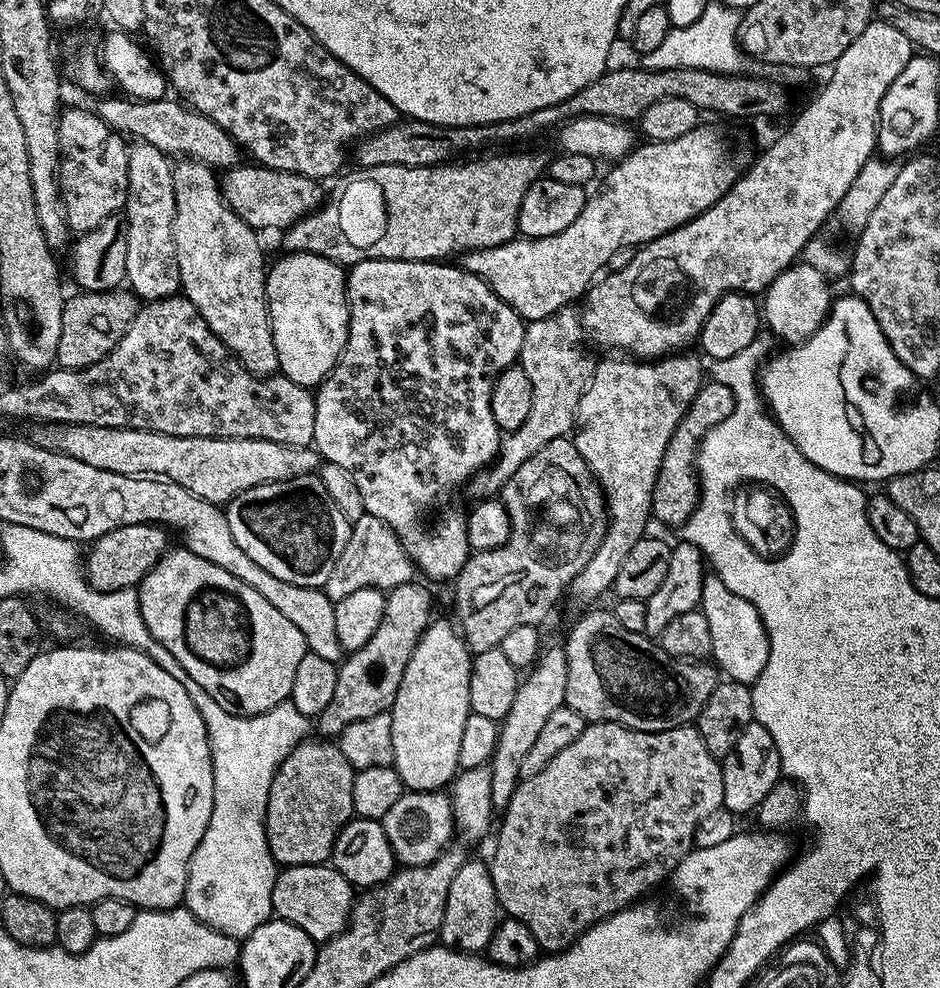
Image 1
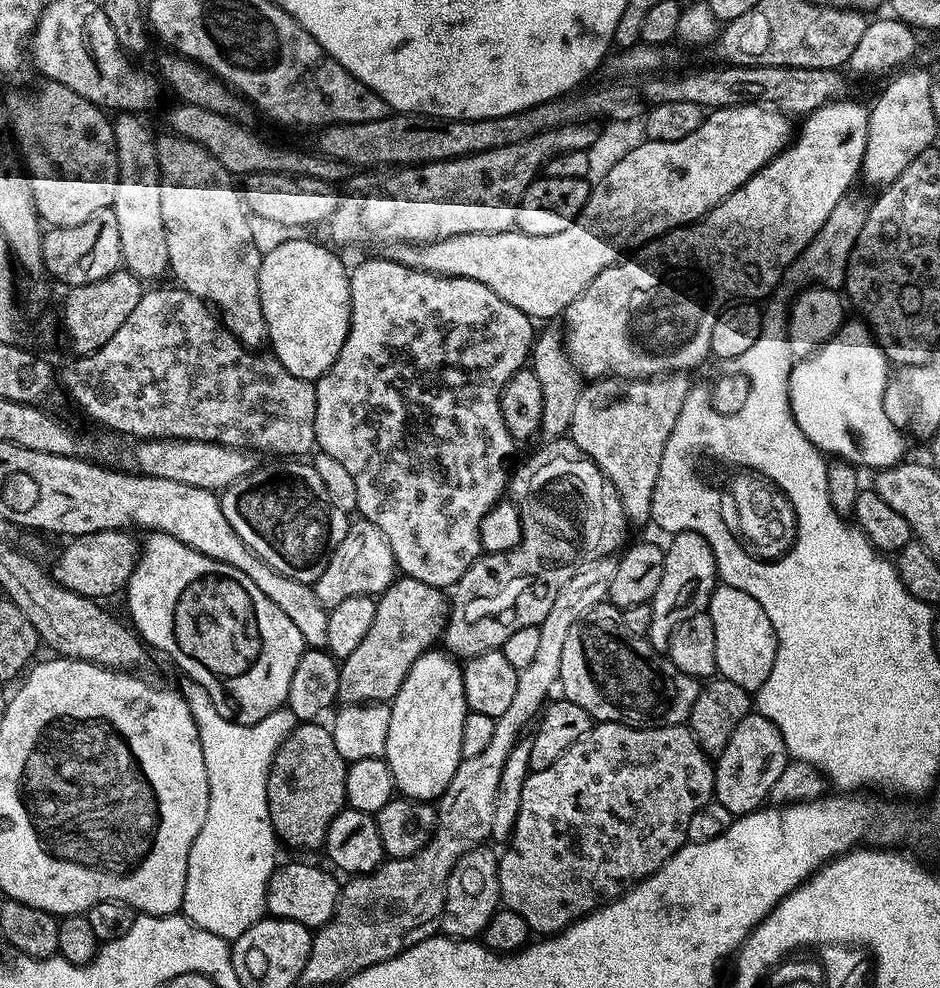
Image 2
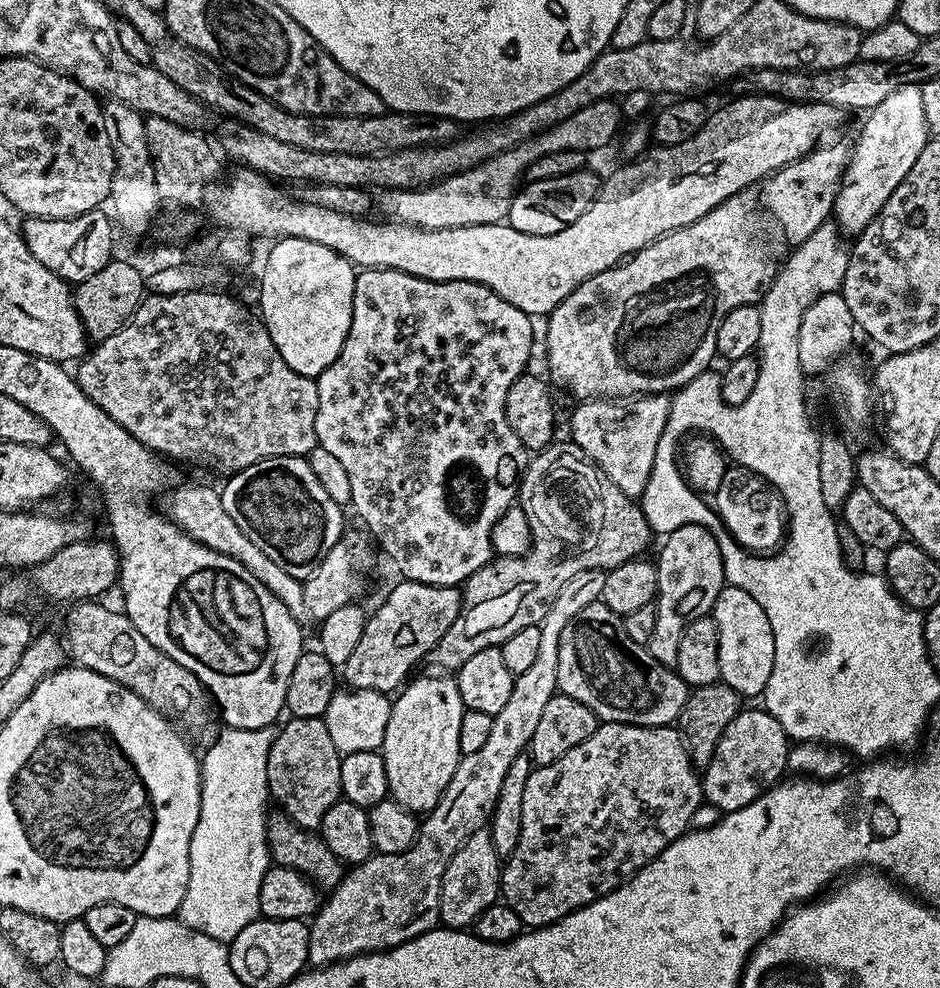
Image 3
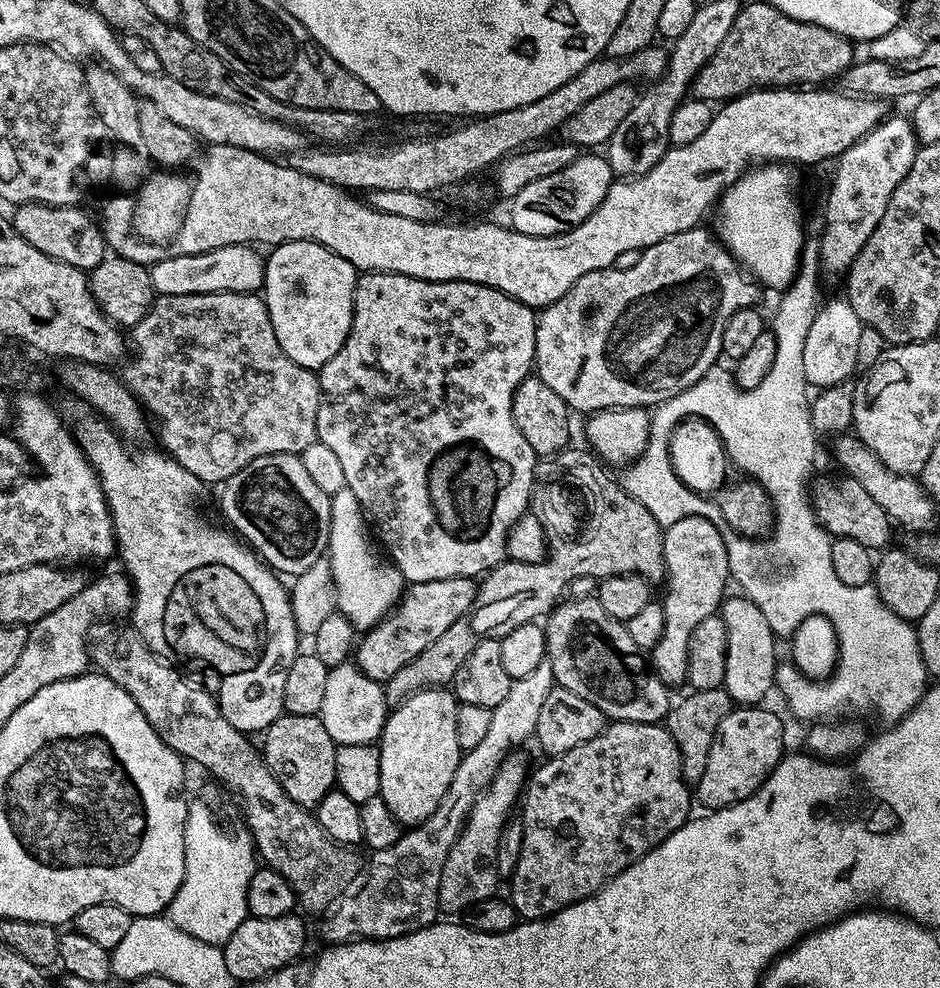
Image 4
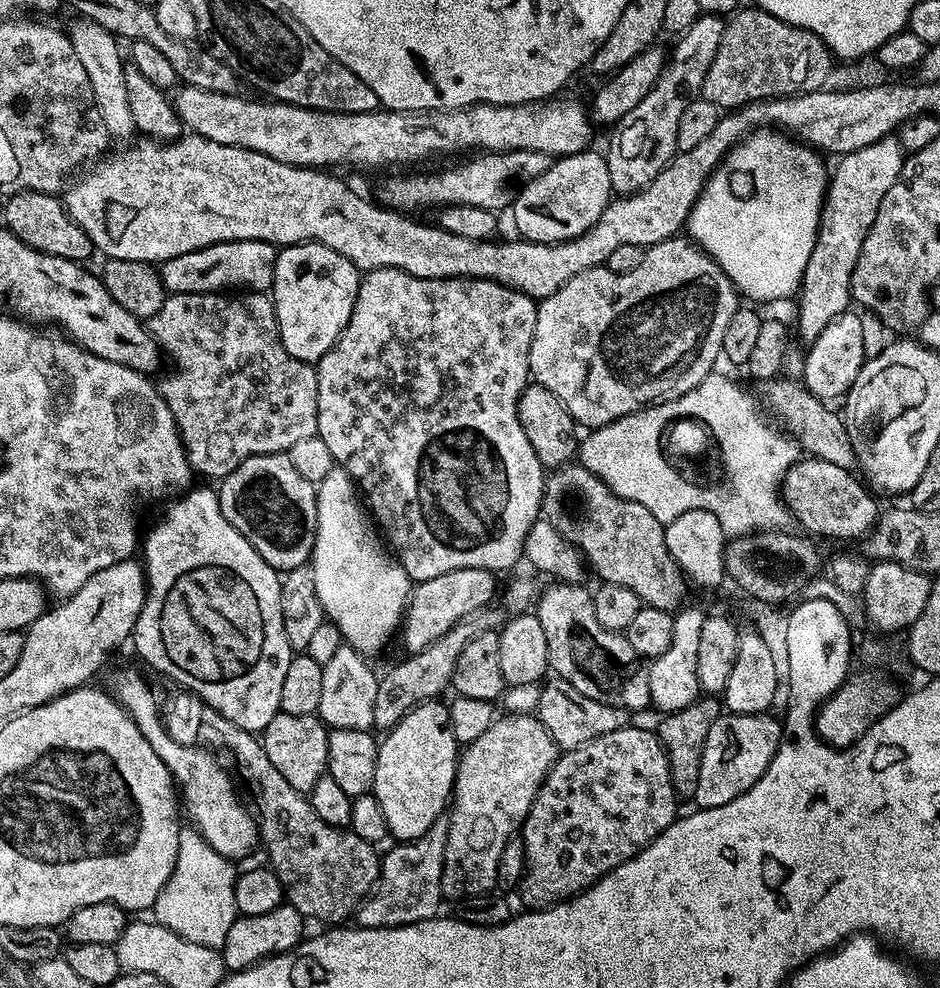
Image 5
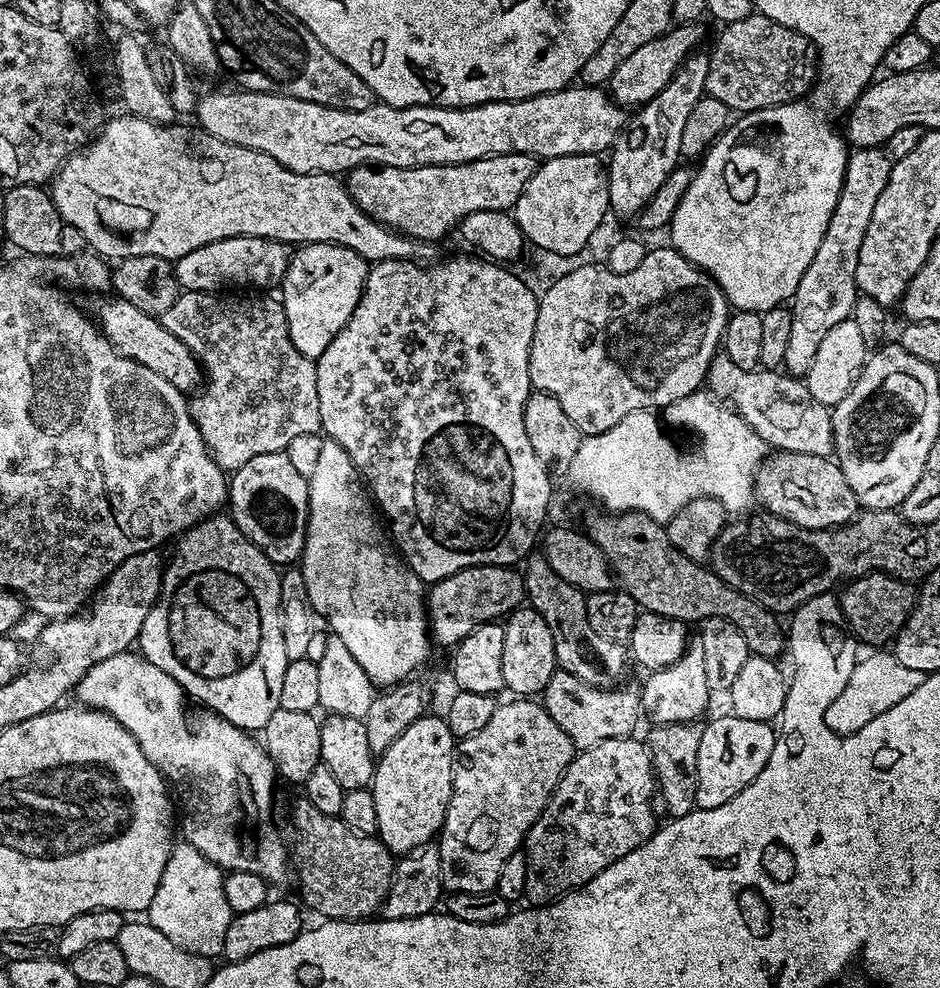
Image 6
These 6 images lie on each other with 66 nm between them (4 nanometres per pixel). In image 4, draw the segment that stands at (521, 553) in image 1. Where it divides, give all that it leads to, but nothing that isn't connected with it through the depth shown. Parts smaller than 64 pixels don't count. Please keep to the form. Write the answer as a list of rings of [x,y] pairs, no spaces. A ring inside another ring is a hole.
[[[569,446],[556,456],[549,456],[537,463],[530,512],[538,518],[538,522],[542,522],[544,536],[548,540],[548,555],[537,564],[505,559],[503,564],[487,573],[479,581],[472,611],[458,618],[458,622],[454,622],[454,626],[450,626],[450,630],[446,630],[446,634],[438,638],[438,642],[430,642],[430,646],[426,646],[426,650],[422,650],[418,658],[406,662],[406,666],[402,666],[402,670],[398,670],[394,678],[383,681],[384,698],[388,705],[401,704],[406,698],[427,688],[451,685],[454,674],[458,674],[458,666],[462,666],[462,662],[470,658],[470,650],[474,650],[478,642],[500,640],[517,626],[547,617],[565,595],[563,592],[579,576],[640,576],[653,586],[665,579],[664,528],[654,518],[654,514],[650,514],[650,510],[642,506],[642,502],[635,500],[617,481],[615,484],[603,470],[605,471],[601,461],[591,451],[583,452],[575,446]]]

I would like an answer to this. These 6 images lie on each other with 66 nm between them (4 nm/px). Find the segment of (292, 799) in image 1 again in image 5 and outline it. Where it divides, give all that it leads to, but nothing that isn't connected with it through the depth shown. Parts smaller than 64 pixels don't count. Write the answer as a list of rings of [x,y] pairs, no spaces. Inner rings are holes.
[[[279,711],[276,717],[264,728],[262,743],[266,758],[274,762],[274,770],[294,786],[294,790],[308,794],[312,787],[328,771],[328,733],[319,715],[286,714]]]

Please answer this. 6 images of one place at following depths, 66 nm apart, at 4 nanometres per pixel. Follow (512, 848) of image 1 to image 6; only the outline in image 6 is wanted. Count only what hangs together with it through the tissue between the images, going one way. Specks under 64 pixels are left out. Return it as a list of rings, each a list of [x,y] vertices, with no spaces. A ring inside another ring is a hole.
[[[632,736],[610,738],[600,744],[577,751],[570,766],[562,774],[542,814],[530,826],[524,838],[522,851],[526,854],[526,890],[524,900],[529,905],[550,904],[566,893],[593,880],[606,866],[618,862],[638,846],[642,846],[658,827],[656,808],[652,805],[658,796],[656,771],[652,769],[652,756],[643,739]]]

